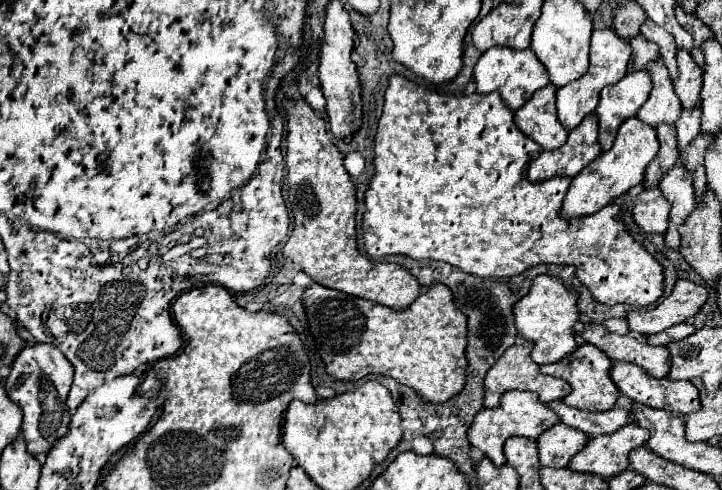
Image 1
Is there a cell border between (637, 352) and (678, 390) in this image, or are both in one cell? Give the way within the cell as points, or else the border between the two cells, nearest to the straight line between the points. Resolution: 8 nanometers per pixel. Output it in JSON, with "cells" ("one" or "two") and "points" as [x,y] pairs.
{"cells":"two","points":[[613,362],[623,361],[638,365],[639,368],[647,371],[650,377],[655,377],[656,379],[669,378]]}

